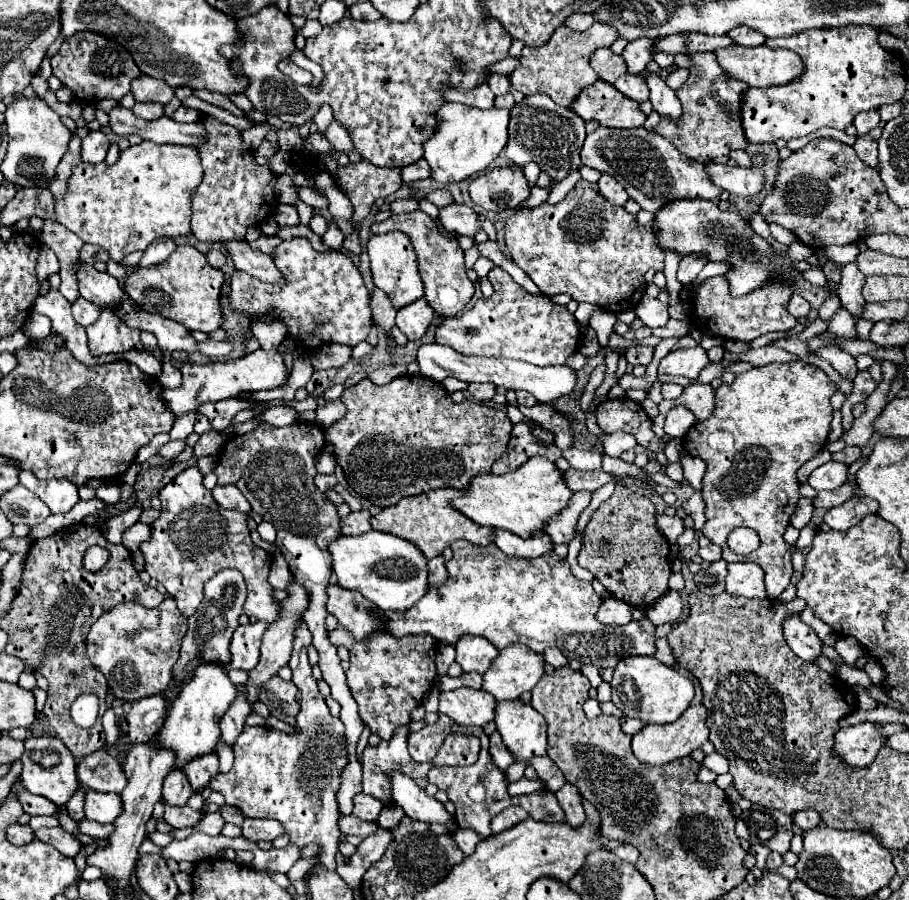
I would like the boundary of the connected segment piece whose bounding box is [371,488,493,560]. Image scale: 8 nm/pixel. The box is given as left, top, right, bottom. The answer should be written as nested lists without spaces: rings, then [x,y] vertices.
[[[443,488],[443,490],[429,490],[429,492],[419,494],[419,496],[407,496],[399,504],[387,506],[379,514],[371,516],[371,526],[377,532],[387,532],[387,534],[405,538],[407,542],[415,544],[423,552],[423,556],[427,556],[429,560],[439,556],[443,552],[443,548],[451,546],[455,540],[461,540],[461,538],[471,542],[471,544],[477,544],[477,546],[491,544],[493,542],[493,528],[479,526],[449,506],[449,500],[457,498],[459,494],[461,494],[461,490]]]

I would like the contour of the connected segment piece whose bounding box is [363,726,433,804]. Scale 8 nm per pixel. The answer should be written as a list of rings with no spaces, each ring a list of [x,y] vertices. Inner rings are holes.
[[[401,726],[401,728],[395,728],[391,740],[381,742],[379,746],[367,746],[363,750],[363,792],[365,794],[371,794],[371,796],[375,796],[375,798],[379,798],[379,800],[383,800],[387,804],[391,800],[391,784],[389,784],[385,772],[389,772],[389,770],[399,770],[399,772],[411,776],[417,782],[419,788],[425,788],[429,784],[427,772],[431,770],[433,764],[419,764],[409,756],[407,736],[409,736],[409,728]]]

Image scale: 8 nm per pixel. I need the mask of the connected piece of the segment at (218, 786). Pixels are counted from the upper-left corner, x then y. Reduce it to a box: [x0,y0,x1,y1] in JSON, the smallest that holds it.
[209,624,347,870]

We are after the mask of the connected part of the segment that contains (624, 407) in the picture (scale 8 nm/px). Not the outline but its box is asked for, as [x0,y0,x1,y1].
[595,398,665,452]

